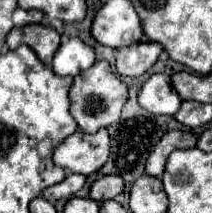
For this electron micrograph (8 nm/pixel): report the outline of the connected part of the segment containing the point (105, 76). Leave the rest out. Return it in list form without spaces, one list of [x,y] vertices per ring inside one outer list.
[[[95,61],[85,73],[79,73],[73,79],[69,89],[71,99],[71,115],[75,117],[77,125],[85,133],[97,133],[101,127],[113,125],[113,121],[121,119],[121,107],[127,101],[127,85],[111,71],[107,61]]]

